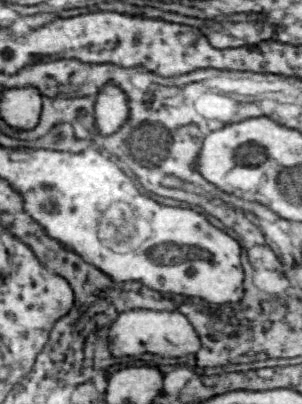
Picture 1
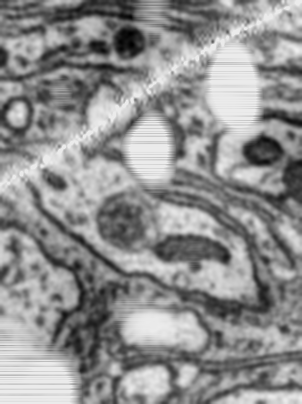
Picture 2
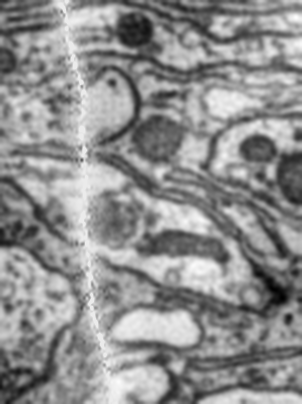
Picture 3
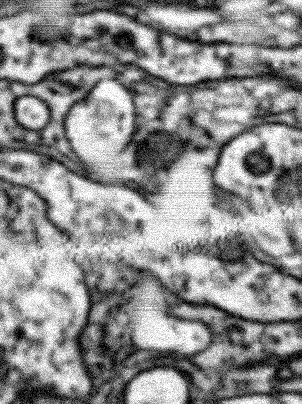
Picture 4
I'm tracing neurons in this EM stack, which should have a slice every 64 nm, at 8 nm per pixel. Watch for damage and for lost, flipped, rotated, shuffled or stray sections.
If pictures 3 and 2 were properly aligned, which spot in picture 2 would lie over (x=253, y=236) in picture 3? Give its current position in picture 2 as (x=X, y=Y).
(x=261, y=239)

